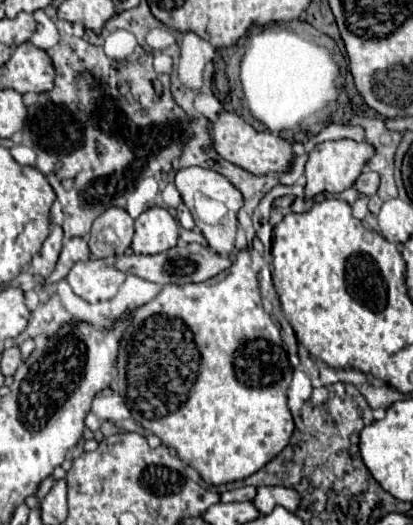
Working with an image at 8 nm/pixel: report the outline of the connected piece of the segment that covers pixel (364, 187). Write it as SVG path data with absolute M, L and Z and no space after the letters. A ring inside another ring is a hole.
M365 171L365 173L361 173L361 175L357 177L357 181L355 181L355 189L357 189L359 193L371 197L371 195L377 193L377 183L379 183L377 173L373 173L373 171Z

